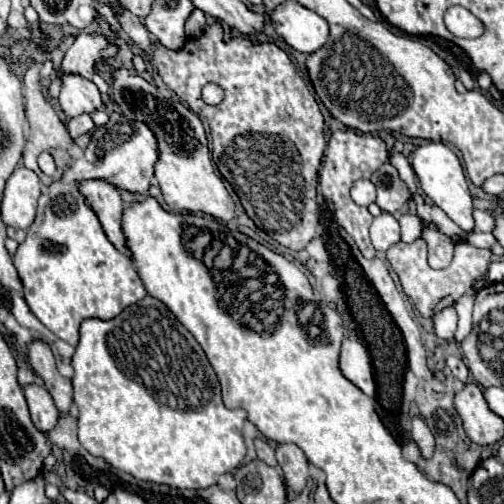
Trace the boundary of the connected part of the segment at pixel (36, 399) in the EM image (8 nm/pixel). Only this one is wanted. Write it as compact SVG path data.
M26 384L22 386L22 390L26 396L34 426L42 432L50 432L60 418L60 412L54 406L52 396L46 392L44 386L38 386L38 384Z

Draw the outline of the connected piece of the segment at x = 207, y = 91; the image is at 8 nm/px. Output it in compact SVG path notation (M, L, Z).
M208 84L208 86L204 88L202 96L204 96L204 100L206 100L208 104L218 104L218 100L222 100L222 90L220 90L216 84Z

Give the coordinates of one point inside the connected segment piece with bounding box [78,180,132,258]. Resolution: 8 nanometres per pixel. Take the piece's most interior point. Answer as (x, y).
(103, 197)

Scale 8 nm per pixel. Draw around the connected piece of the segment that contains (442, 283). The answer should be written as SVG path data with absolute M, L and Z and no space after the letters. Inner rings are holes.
M422 238L414 240L412 244L398 242L386 252L386 260L390 268L398 274L404 294L410 298L414 308L428 320L434 320L434 316L440 310L452 306L464 292L468 292L474 286L476 280L484 277L492 258L493 254L490 250L476 248L466 240L460 240L454 244L454 260L446 270L434 270L428 266L426 242Z

